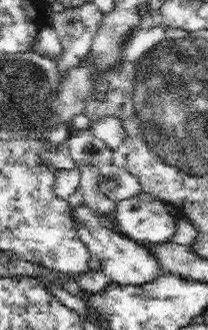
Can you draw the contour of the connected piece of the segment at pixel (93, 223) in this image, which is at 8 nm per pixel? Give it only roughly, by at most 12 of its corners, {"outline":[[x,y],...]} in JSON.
{"outline":[[71,206],[82,243],[104,274],[142,286],[164,273],[148,245],[87,206]]}

